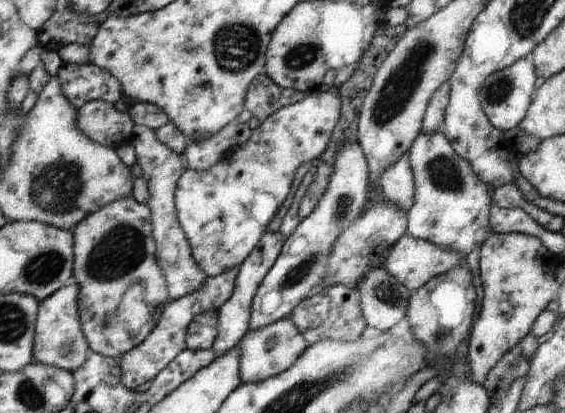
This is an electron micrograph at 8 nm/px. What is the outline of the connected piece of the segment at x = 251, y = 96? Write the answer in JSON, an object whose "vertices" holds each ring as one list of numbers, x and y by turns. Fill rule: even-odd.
{"vertices":[[259,74,247,88,244,109,262,122,278,109,293,105,305,99,305,96,305,92,281,87,267,74]]}

